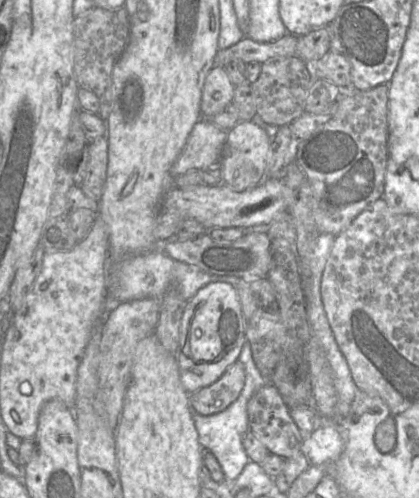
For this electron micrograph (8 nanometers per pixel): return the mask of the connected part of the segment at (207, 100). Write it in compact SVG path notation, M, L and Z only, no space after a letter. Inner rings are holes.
M214 65L204 81L201 118L211 119L223 111L234 100L235 87L224 67Z

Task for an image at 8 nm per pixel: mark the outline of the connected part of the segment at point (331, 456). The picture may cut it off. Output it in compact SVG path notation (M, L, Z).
M334 424L317 428L303 443L303 453L310 465L324 466L337 460L344 450L344 437Z

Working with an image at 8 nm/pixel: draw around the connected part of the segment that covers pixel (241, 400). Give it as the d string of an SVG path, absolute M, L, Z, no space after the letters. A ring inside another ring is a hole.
M249 341L244 343L239 359L245 367L246 380L244 387L238 398L230 404L224 411L212 415L201 415L192 407L193 420L198 432L199 442L202 447L210 449L216 456L221 465L225 479L232 482L240 475L246 464L250 460L243 446L243 436L249 429L247 404L252 395L262 386L270 383L267 381L257 368L253 359L252 350Z

